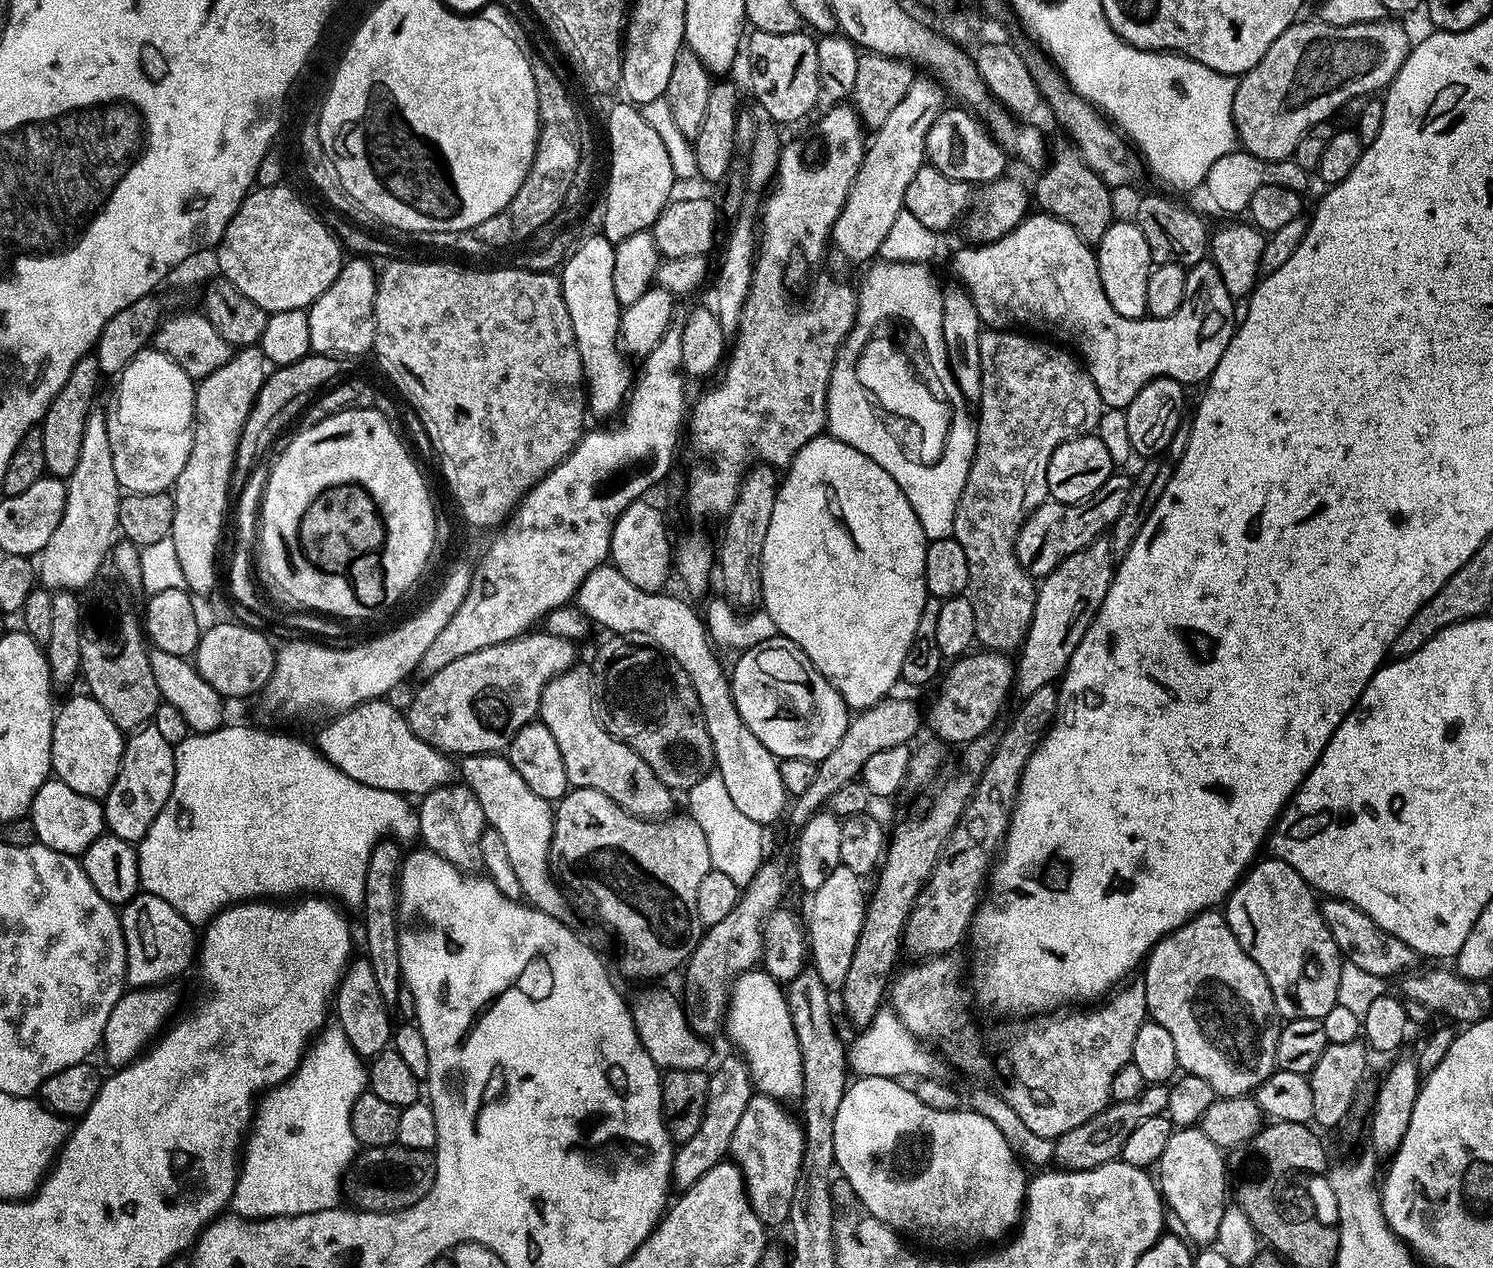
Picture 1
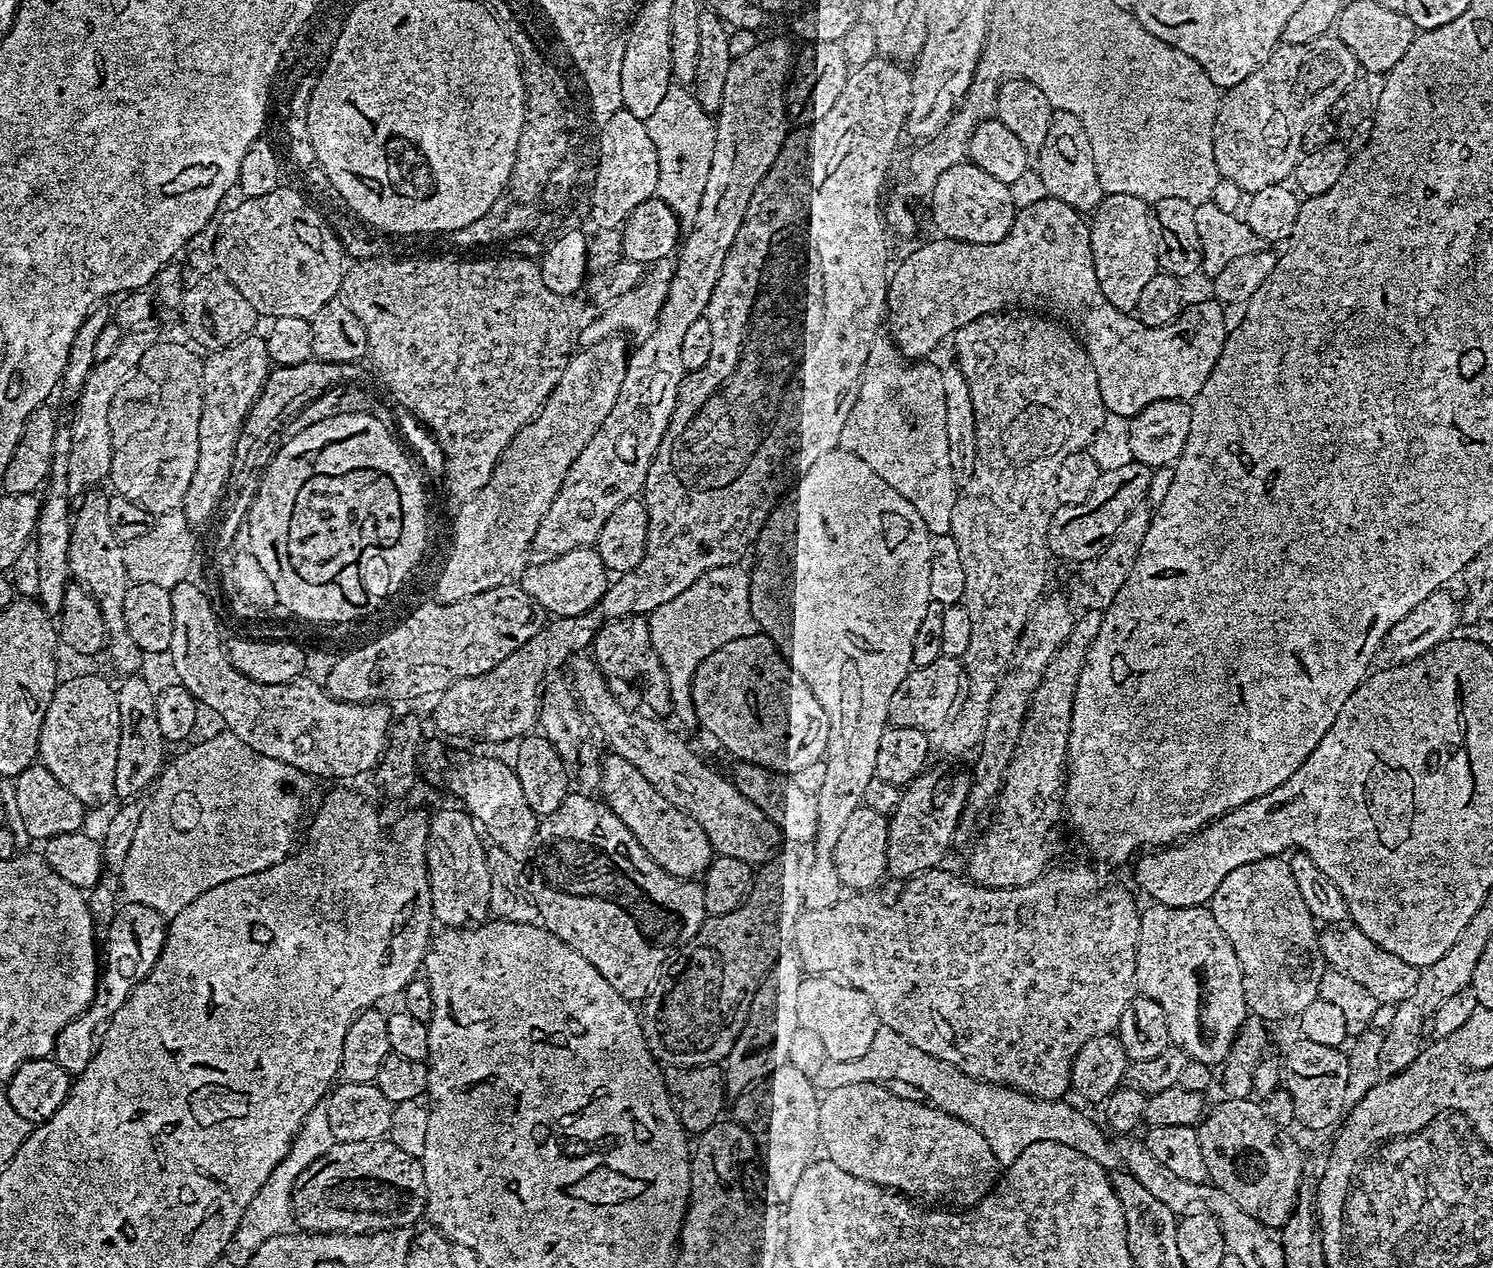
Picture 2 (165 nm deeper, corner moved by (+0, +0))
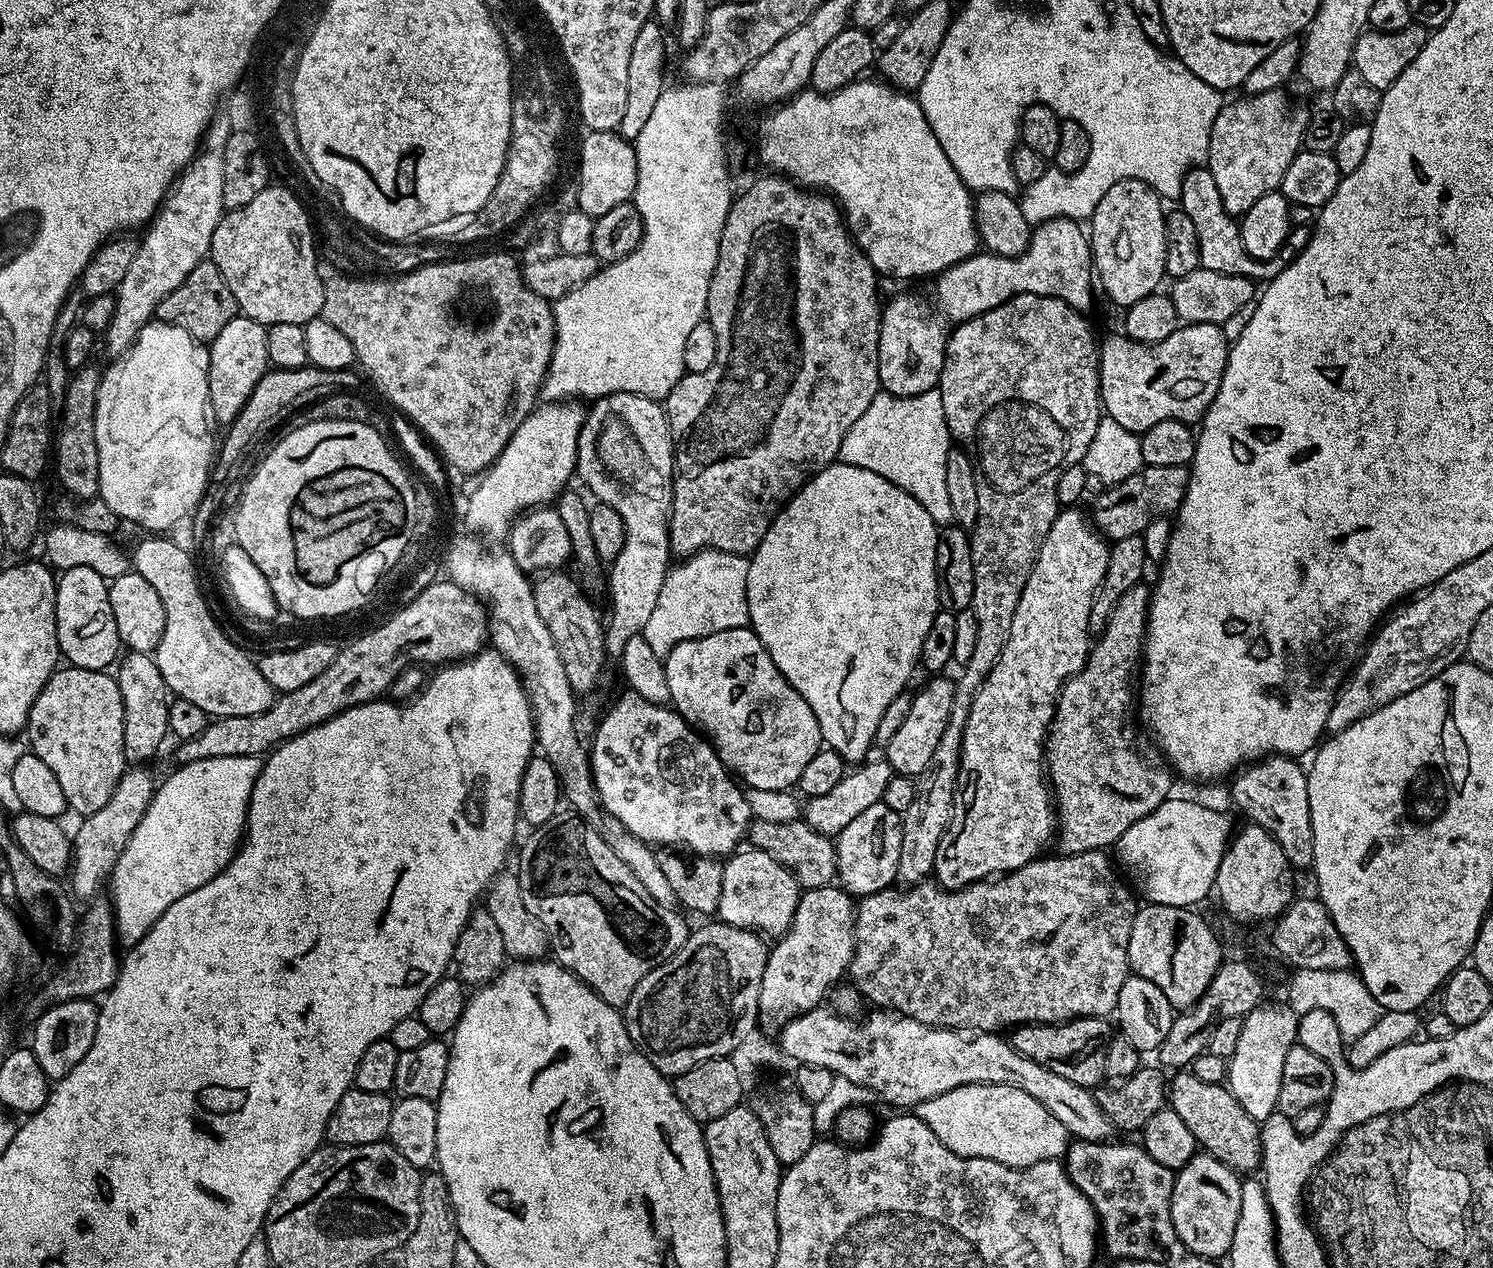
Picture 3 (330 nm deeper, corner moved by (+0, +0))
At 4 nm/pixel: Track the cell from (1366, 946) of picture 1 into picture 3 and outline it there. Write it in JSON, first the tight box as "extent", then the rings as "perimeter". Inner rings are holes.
{"extent":[1231,755,1312,870],"perimeter":[[[1271,755],[1241,767],[1231,777],[1232,800],[1240,812],[1245,812],[1251,823],[1269,832],[1282,846],[1289,865],[1304,870],[1312,867],[1312,827],[1308,805],[1308,777],[1295,759]]]}

